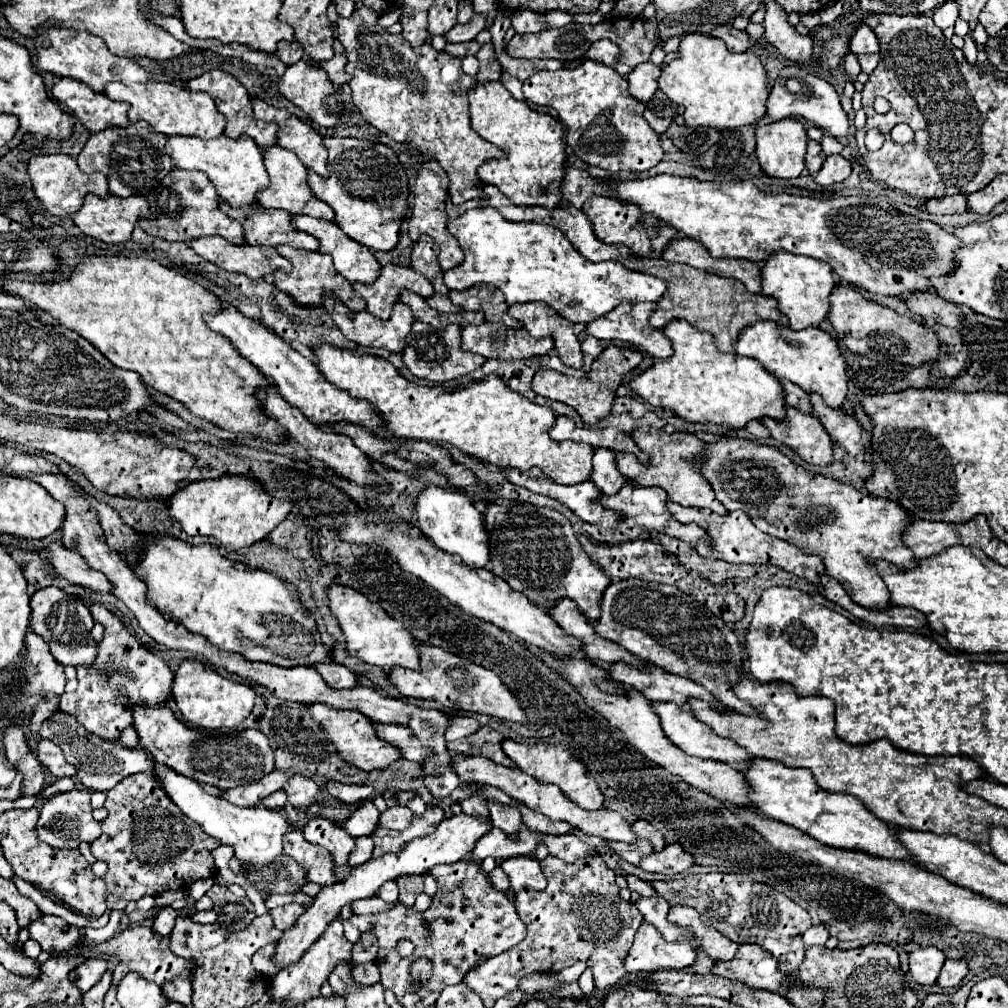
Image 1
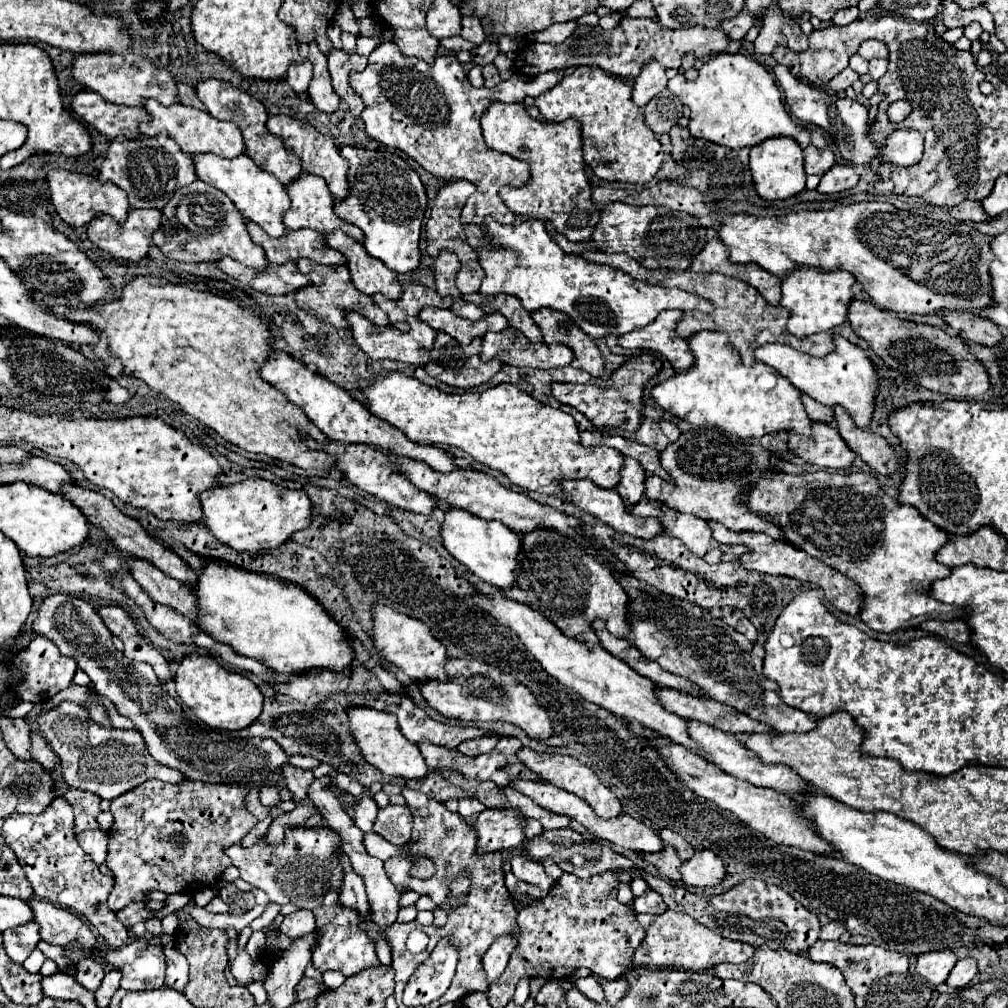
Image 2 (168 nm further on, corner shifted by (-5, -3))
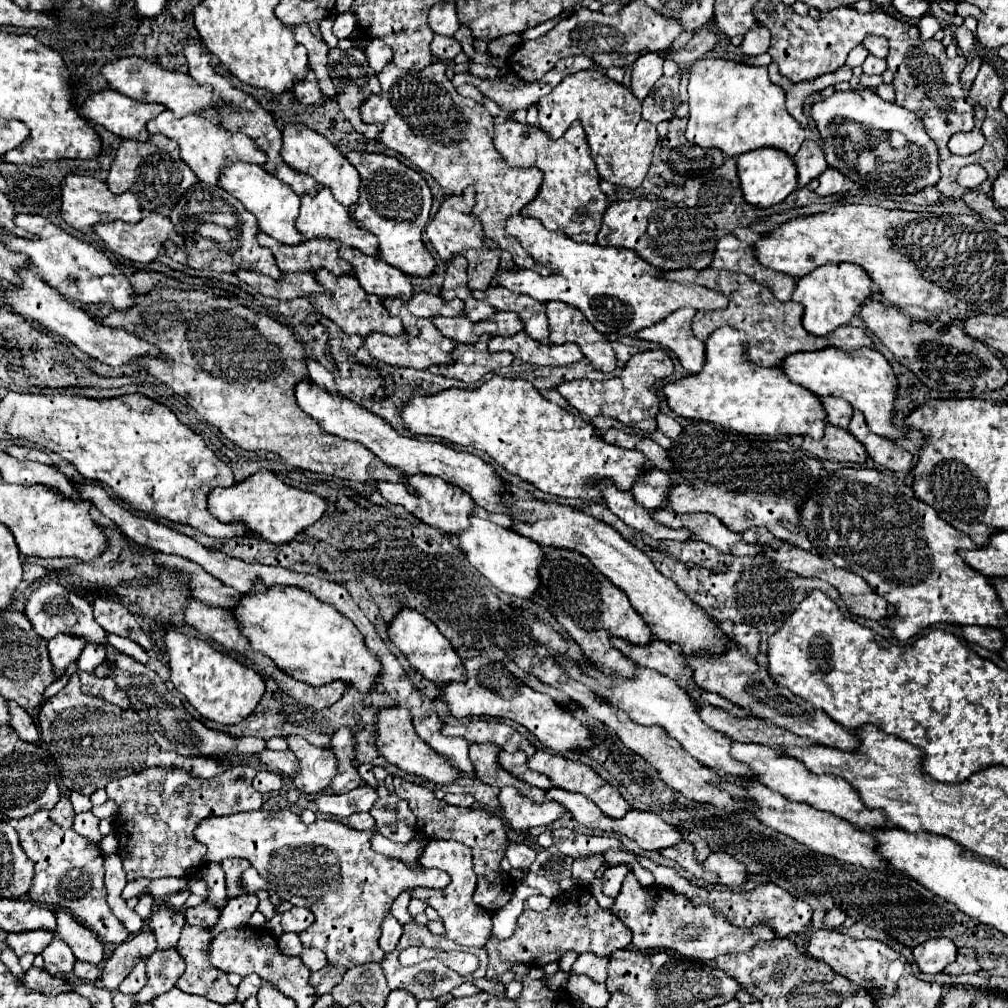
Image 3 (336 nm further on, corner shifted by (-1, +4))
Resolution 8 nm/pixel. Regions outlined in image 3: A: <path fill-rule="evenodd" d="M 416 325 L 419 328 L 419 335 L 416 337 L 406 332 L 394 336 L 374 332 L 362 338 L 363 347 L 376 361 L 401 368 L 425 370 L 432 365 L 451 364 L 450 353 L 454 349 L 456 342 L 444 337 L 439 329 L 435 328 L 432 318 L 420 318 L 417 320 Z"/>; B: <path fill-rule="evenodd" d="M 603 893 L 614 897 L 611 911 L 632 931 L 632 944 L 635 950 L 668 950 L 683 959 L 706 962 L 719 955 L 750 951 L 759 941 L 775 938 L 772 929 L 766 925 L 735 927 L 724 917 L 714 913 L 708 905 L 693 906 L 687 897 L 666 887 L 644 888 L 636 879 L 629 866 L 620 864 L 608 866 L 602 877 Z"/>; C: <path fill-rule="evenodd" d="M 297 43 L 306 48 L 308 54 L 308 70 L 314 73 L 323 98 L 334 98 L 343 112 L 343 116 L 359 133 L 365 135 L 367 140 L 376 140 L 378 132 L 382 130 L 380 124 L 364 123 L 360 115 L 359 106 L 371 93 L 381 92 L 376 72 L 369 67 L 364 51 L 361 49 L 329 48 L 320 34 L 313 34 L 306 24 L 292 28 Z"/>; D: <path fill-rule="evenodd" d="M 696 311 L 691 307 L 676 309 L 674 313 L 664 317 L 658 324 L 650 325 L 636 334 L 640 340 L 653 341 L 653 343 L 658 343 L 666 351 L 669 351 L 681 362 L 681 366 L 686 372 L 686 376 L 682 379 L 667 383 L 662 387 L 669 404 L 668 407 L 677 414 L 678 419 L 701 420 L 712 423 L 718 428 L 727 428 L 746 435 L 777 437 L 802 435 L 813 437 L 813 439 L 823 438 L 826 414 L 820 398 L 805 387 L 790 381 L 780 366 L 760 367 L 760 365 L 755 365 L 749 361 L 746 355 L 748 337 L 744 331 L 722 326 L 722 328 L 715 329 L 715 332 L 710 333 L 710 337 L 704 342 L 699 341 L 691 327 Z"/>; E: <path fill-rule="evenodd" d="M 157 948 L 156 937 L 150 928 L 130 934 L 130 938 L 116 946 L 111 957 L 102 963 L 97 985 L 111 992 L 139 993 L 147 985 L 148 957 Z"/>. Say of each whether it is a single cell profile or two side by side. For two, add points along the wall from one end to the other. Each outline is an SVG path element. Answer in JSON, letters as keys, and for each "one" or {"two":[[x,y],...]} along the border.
{"A":"one","B":{"two":[[630,872],[621,884],[616,898]]},"C":{"two":[[329,48],[327,51],[327,72],[334,85],[334,97]]},"D":{"two":[[704,342],[702,367],[696,372],[686,374]]},"E":{"two":[[147,958],[144,956],[140,957],[134,963],[120,981],[117,986],[118,989]]}}

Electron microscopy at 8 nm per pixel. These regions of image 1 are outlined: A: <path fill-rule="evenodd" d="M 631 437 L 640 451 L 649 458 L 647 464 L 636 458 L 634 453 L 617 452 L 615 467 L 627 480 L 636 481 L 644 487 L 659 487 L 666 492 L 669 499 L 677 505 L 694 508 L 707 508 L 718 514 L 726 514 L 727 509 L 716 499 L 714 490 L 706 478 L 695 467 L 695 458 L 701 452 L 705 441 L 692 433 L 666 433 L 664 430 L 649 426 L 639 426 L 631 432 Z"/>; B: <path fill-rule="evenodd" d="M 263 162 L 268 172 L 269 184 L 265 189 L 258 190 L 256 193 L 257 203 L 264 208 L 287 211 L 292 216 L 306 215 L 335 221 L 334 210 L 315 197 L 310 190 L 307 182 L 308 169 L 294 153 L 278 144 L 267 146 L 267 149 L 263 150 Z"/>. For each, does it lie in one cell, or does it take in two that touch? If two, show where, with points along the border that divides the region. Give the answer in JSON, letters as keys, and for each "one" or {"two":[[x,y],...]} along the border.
{"A":"one","B":"one"}

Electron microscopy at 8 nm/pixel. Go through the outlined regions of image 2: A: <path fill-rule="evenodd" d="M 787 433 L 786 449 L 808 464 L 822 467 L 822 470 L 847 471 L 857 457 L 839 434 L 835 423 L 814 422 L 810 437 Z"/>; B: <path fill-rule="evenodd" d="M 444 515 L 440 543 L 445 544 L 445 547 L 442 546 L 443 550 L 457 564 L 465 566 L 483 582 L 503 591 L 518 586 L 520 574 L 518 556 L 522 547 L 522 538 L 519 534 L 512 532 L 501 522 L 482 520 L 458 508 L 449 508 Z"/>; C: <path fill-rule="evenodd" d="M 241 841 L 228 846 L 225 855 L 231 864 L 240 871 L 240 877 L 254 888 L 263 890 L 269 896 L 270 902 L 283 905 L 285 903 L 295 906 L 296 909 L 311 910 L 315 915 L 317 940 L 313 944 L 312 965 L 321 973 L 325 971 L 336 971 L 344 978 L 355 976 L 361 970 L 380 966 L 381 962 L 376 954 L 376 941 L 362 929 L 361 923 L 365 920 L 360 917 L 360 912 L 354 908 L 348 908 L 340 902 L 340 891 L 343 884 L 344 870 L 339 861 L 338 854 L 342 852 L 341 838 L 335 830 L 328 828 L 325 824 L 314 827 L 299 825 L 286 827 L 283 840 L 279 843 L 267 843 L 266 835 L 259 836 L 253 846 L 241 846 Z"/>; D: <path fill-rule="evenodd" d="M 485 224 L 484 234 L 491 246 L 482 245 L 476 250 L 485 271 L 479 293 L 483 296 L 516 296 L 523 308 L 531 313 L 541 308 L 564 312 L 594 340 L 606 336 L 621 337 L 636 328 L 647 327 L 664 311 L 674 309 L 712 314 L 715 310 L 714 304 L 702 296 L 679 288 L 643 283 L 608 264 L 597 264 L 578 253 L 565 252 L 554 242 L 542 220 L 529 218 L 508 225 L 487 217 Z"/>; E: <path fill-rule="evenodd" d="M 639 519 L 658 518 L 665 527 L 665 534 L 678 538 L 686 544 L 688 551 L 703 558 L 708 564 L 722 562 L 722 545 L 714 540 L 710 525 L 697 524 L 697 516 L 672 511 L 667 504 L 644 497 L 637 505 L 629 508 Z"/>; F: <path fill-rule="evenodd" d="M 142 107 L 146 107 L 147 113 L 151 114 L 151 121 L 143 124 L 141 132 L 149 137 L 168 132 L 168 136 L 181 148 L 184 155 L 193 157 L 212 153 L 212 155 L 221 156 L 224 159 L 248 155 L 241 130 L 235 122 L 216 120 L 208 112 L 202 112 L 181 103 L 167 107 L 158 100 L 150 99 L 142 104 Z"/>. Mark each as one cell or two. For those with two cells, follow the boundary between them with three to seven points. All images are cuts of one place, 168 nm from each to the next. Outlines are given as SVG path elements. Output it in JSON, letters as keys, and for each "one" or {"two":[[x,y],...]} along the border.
{"A":"one","B":"one","C":"one","D":"one","E":"one","F":"one"}

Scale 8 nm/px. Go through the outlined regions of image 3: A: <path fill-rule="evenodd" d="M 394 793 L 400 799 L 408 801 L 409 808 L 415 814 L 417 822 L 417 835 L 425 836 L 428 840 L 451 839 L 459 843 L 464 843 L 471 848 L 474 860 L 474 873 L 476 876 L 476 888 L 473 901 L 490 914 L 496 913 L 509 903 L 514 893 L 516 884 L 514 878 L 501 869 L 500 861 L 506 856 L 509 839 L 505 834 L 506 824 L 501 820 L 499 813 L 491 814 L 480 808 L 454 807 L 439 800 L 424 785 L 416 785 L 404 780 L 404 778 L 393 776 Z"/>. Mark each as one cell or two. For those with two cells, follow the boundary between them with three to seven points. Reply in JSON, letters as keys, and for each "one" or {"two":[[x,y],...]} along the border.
{"A":"one"}

